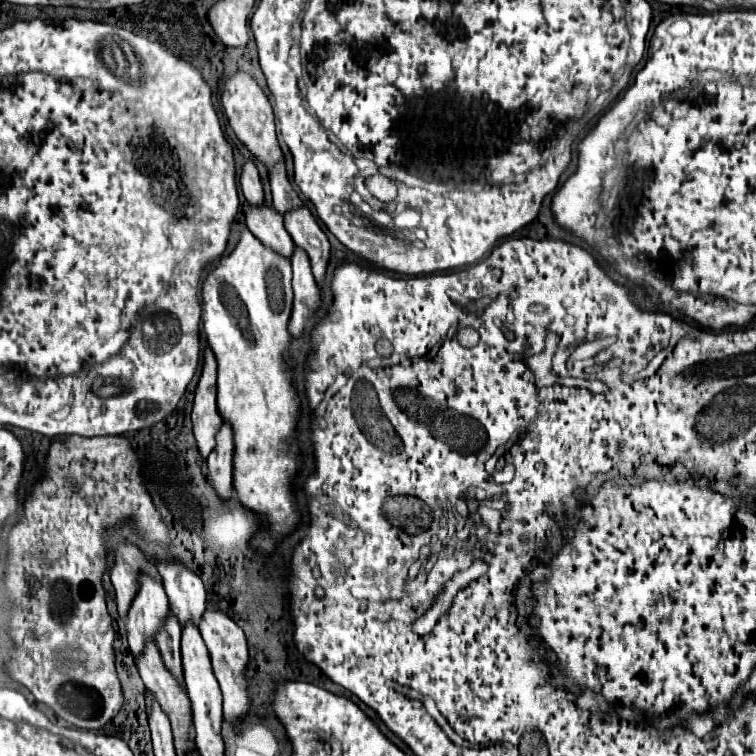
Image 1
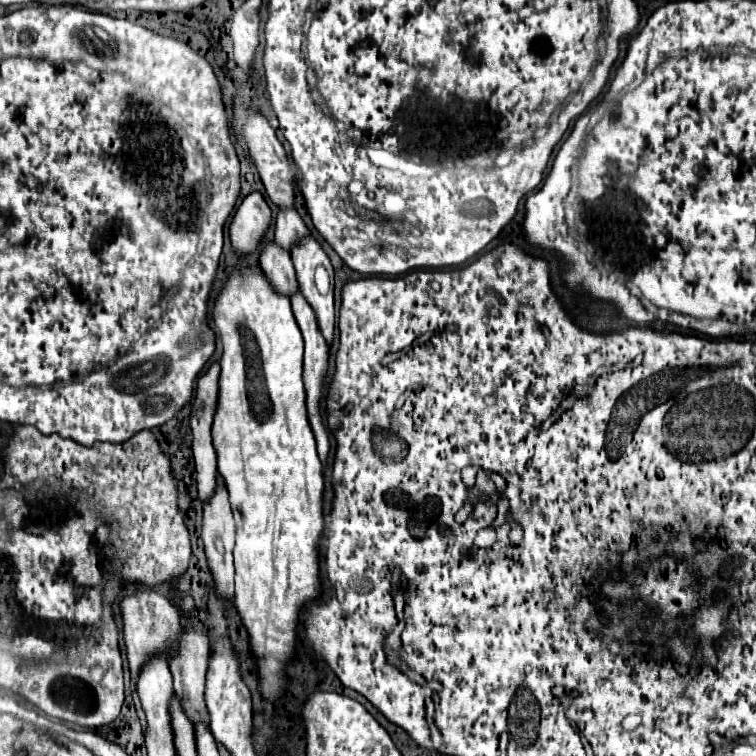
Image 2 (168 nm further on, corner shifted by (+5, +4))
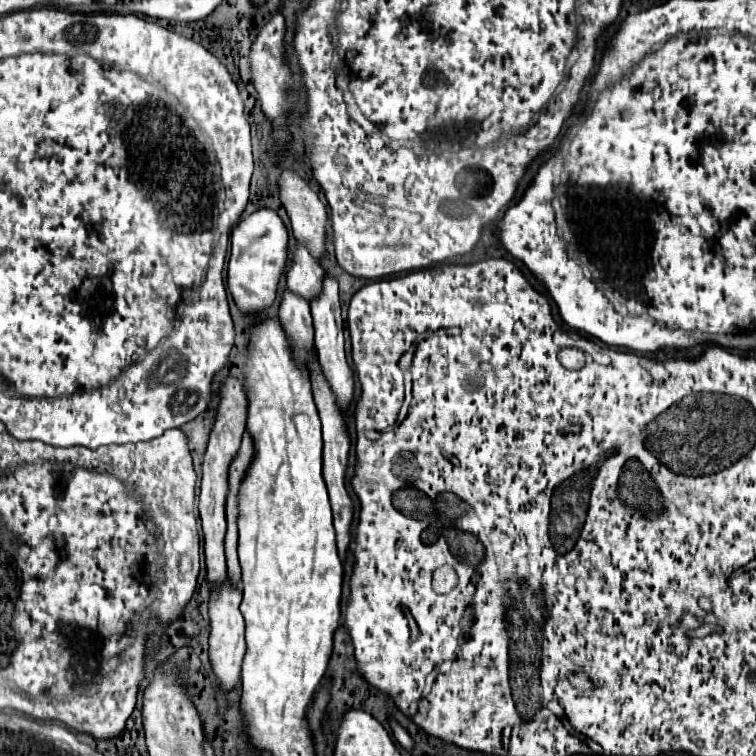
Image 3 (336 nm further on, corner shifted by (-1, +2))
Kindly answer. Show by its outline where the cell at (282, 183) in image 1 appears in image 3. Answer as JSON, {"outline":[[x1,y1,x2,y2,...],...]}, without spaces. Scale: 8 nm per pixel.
{"outline":[[297,242,293,260,287,268,287,288,301,294,303,298,313,298,313,294,321,288,321,278,325,270,319,260,309,252,303,242]]}

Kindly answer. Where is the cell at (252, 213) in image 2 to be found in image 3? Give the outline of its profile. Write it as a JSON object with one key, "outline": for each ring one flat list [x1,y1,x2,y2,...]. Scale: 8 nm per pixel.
{"outline":[[271,208,255,210,233,228,227,284,241,312,261,312,273,304,277,282,287,260,287,240,287,228]]}

